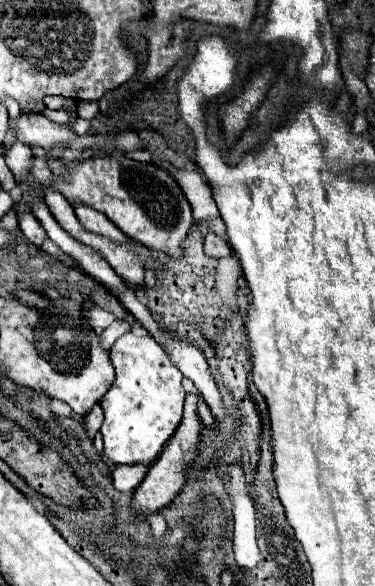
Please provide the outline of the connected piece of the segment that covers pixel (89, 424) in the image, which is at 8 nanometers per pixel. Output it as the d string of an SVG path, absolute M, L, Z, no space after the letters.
M95 404L93 406L93 410L87 414L87 418L85 418L85 430L87 430L87 434L93 438L95 434L97 434L97 430L101 428L101 422L103 422L103 410L101 410L101 406L99 404Z

